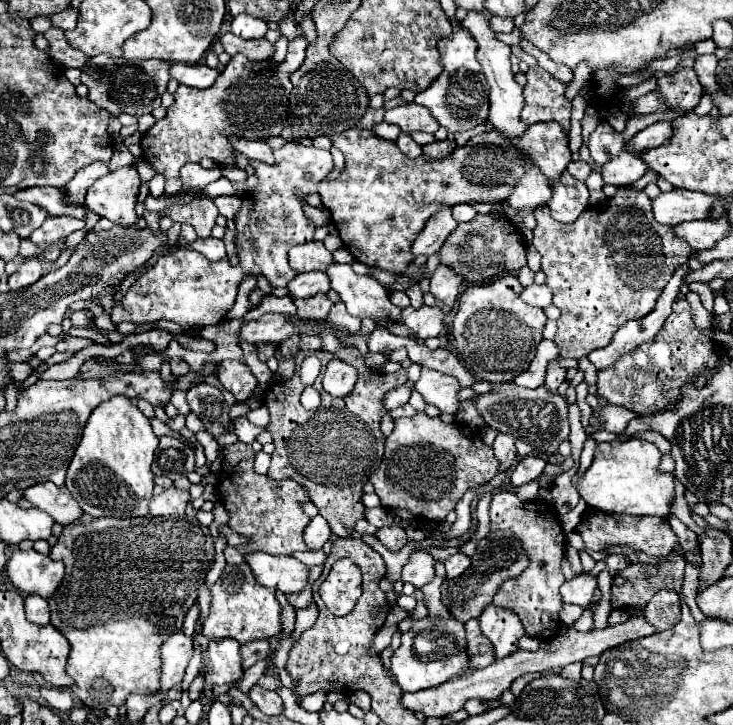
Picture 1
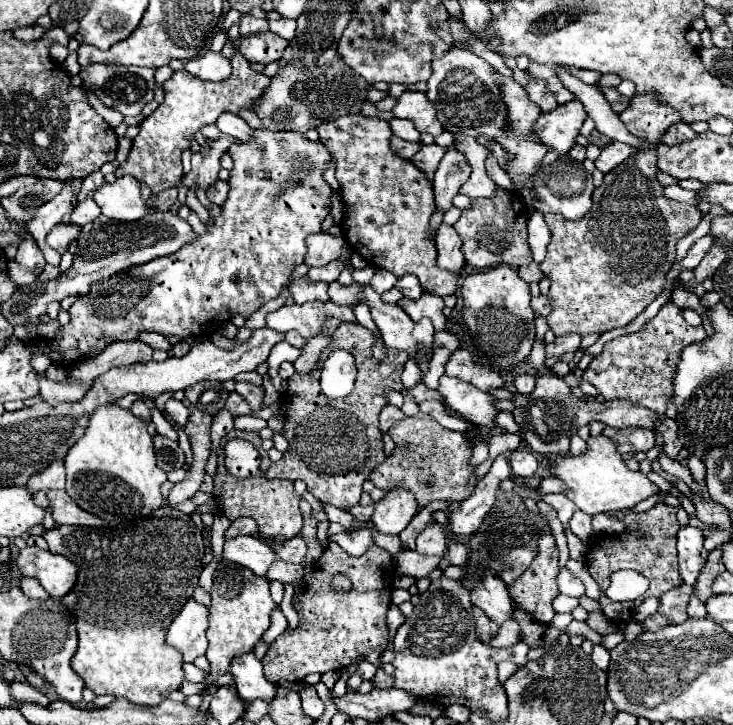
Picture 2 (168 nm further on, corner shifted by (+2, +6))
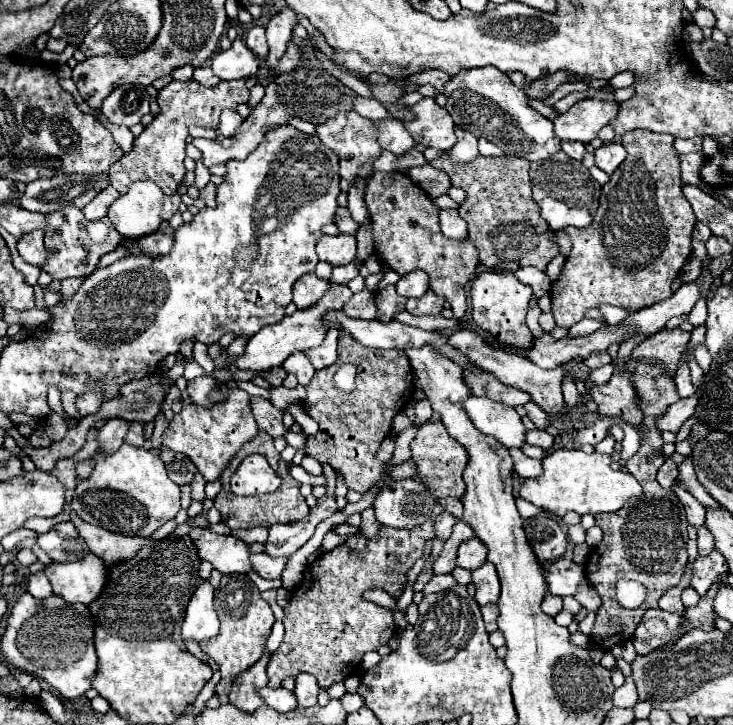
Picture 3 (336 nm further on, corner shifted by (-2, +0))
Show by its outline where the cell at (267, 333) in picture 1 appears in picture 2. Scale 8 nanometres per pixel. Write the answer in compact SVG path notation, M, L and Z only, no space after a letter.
M334 302L302 304L302 306L292 304L282 306L276 312L270 312L266 316L266 328L272 328L276 332L296 330L304 340L310 340L320 334L324 320L329 316L340 318L342 322L357 322L352 307L336 306Z

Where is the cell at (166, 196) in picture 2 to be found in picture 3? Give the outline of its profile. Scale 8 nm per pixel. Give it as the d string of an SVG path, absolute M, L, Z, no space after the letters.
M140 180L140 182L134 182L130 186L130 190L126 194L122 194L116 204L110 206L108 218L114 224L114 228L120 232L122 238L126 238L126 240L138 240L138 238L144 238L144 236L156 232L158 226L164 220L170 220L172 214L178 212L181 203L182 200L178 194L166 196L154 182Z

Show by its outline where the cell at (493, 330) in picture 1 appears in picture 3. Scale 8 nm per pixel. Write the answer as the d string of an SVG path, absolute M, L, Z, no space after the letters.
M480 272L470 286L470 298L472 298L472 318L476 326L486 330L492 338L496 338L502 344L516 346L518 350L526 350L532 346L532 332L526 326L526 312L528 312L528 300L532 298L532 288L528 284L522 284L516 276L510 272Z

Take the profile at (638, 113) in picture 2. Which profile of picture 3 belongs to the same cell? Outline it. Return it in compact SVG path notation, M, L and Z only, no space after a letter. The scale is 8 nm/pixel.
M632 130L622 136L628 156L602 188L600 210L596 212L594 222L586 228L566 228L572 238L572 252L562 266L560 278L550 290L552 314L558 326L574 326L584 318L588 308L596 308L600 304L622 306L630 312L638 312L672 296L672 280L680 274L692 254L692 230L696 224L690 202L684 198L680 188L680 162L672 142L674 138L670 134L652 134L646 130Z

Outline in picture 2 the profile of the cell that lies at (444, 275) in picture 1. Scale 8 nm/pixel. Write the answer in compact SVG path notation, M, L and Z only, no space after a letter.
M442 224L436 236L436 250L438 250L438 266L442 270L458 274L464 268L464 256L460 252L460 238L452 226Z

